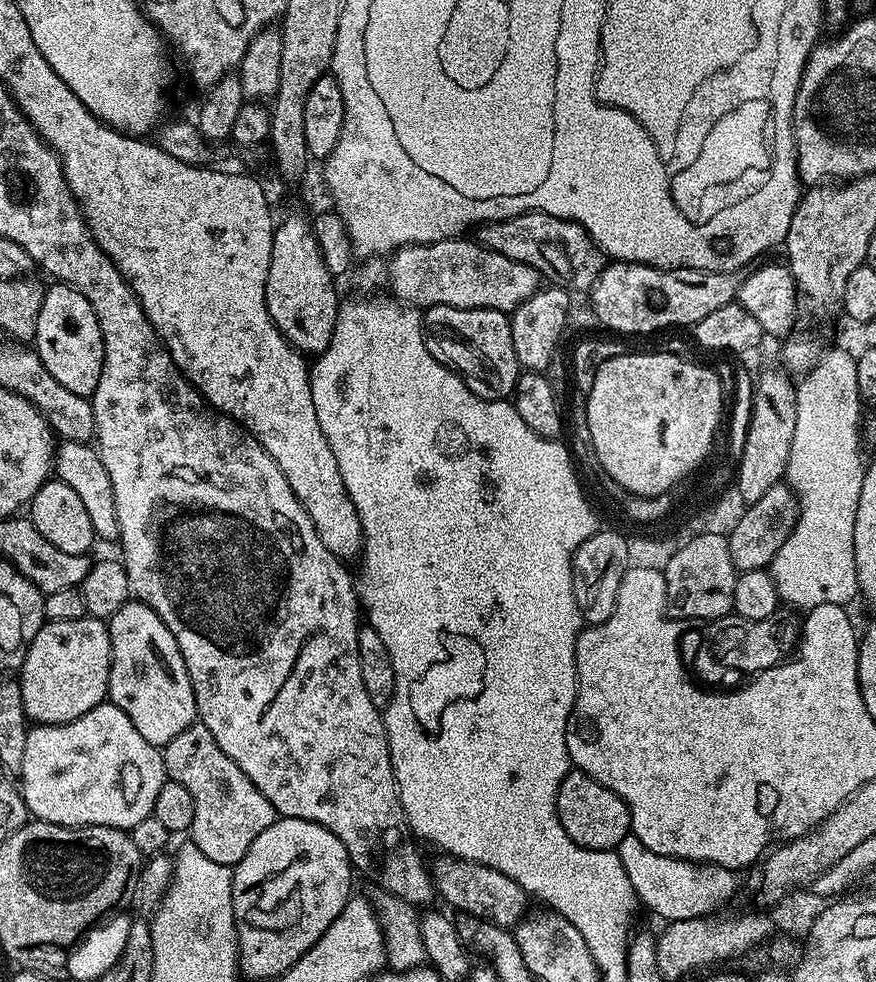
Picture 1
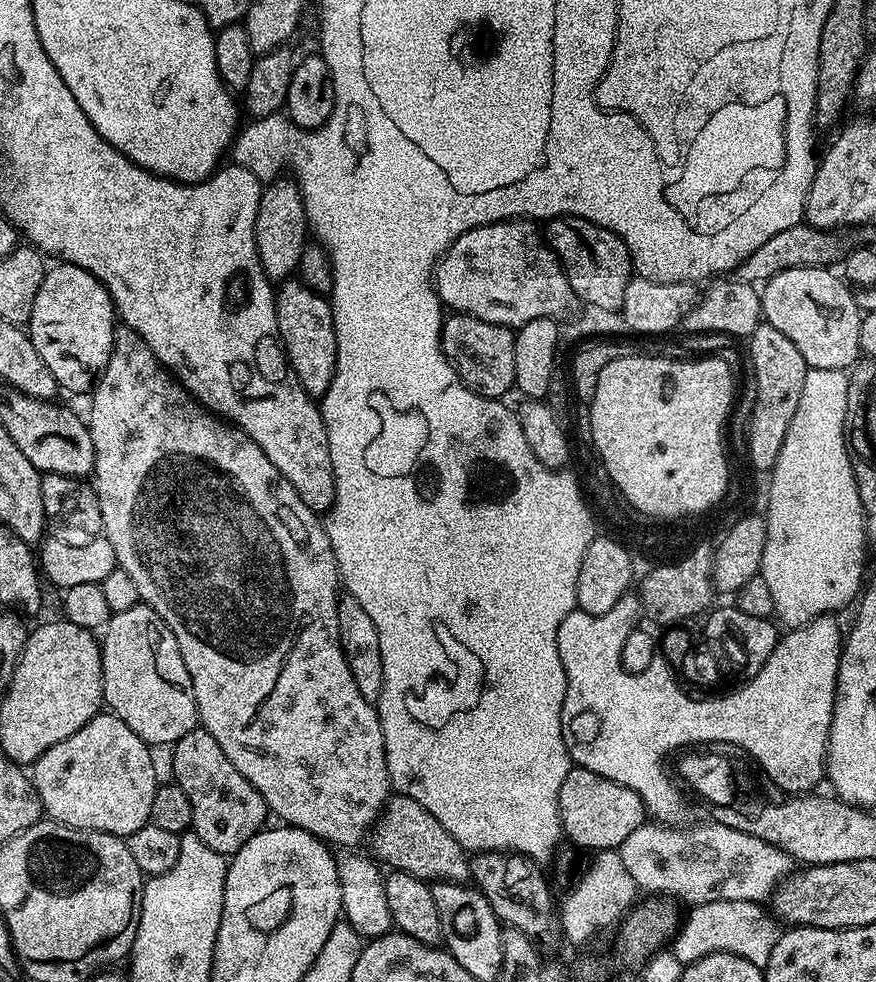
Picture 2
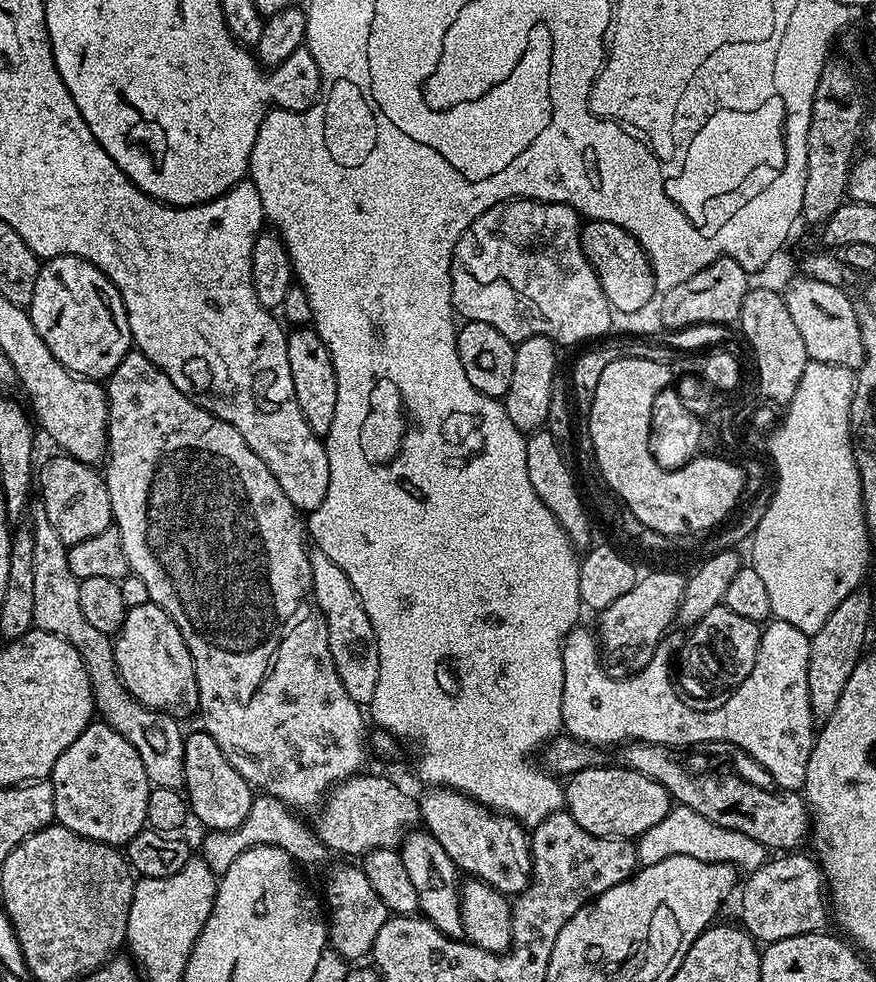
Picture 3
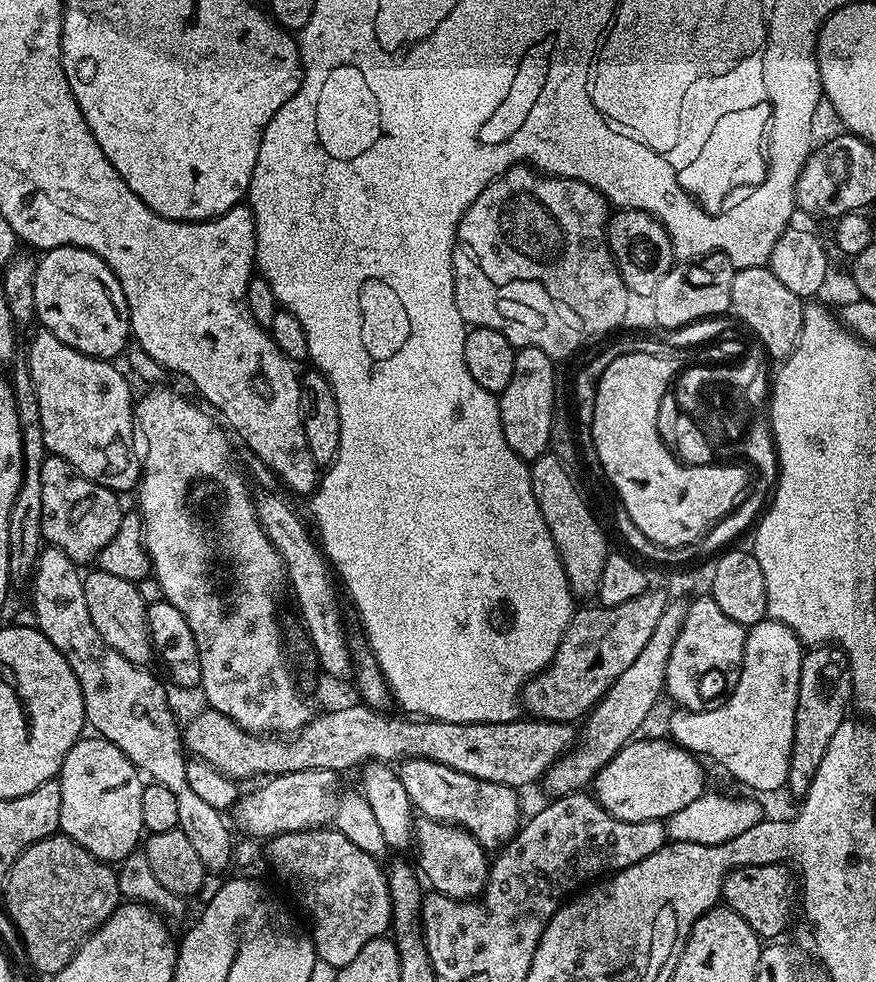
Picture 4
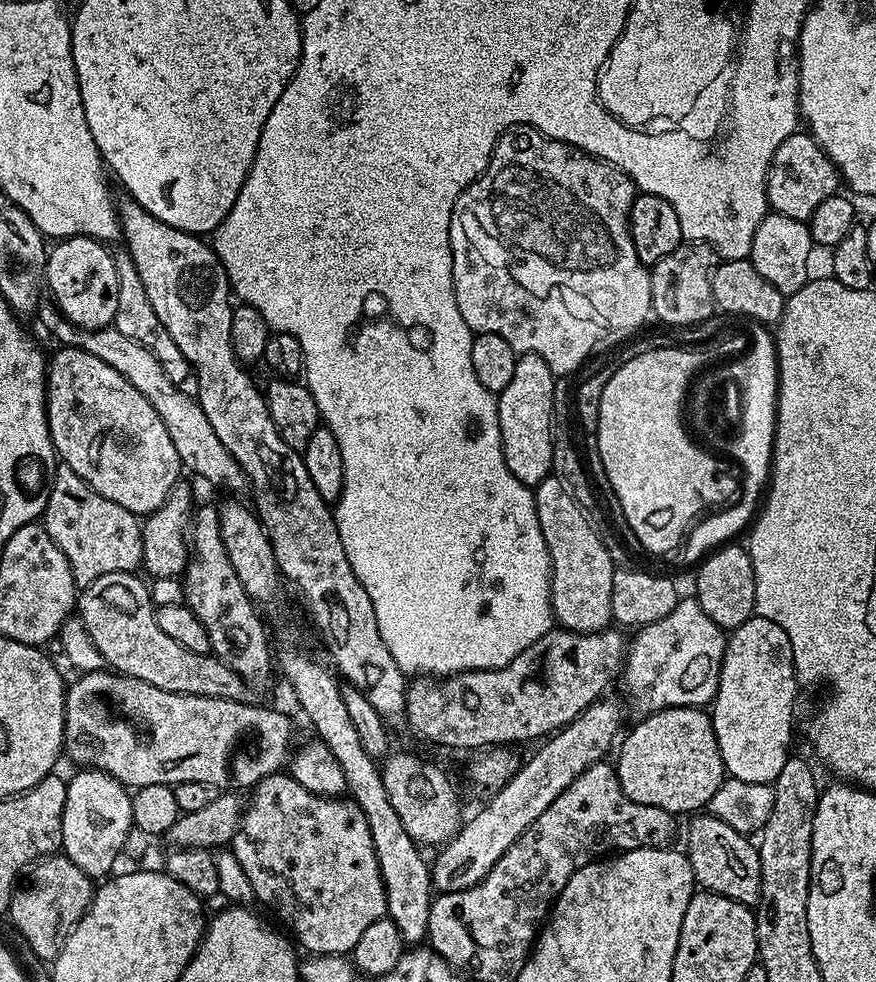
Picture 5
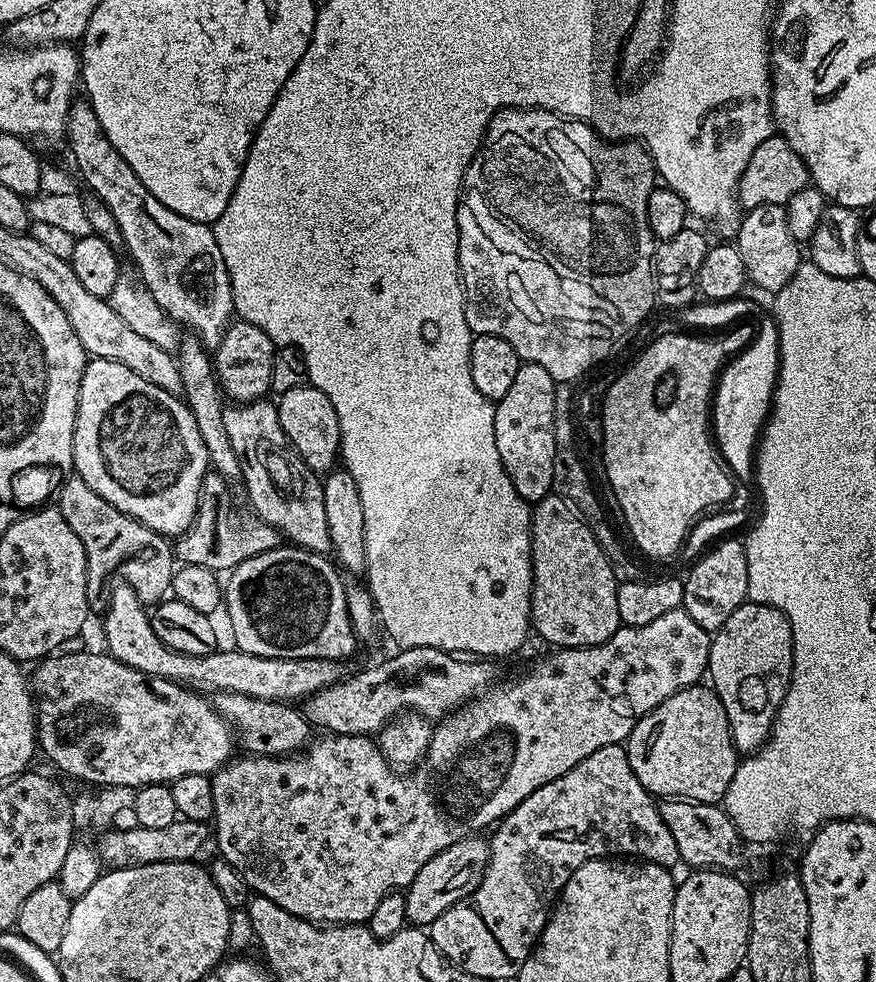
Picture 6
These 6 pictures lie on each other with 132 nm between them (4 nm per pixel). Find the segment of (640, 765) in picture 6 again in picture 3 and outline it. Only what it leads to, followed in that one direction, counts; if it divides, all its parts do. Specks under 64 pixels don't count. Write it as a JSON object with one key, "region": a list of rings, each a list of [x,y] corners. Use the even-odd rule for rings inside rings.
{"region":[[[597,766],[576,772],[567,777],[563,785],[566,811],[586,830],[595,836],[639,838],[650,826],[662,822],[670,807],[668,791],[658,782],[638,774],[633,768]]]}

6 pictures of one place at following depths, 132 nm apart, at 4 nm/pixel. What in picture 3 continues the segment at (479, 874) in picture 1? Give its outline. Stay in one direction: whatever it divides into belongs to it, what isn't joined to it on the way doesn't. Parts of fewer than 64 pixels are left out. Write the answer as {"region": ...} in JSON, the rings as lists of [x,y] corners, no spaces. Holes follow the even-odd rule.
{"region":[[[364,775],[341,780],[329,791],[322,807],[315,813],[317,838],[331,853],[341,852],[344,858],[362,858],[375,848],[399,849],[405,831],[415,829],[421,823],[420,806],[415,795],[407,796],[394,781],[384,776]]]}

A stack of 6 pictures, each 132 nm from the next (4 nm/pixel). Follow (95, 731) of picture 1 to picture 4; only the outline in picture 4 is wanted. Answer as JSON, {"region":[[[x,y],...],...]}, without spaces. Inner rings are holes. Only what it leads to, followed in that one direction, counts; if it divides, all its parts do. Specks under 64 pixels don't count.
{"region":[[[81,738],[60,767],[62,814],[60,832],[78,846],[90,850],[94,858],[119,862],[141,847],[145,835],[142,822],[142,790],[145,781],[136,765],[108,740]]]}

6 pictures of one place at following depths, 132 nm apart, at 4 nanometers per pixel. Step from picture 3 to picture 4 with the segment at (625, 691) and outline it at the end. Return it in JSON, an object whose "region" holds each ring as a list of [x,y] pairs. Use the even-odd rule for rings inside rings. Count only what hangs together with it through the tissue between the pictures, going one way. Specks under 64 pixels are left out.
{"region":[[[765,618],[762,622],[751,625],[746,631],[746,650],[744,651],[744,661],[742,662],[742,674],[738,678],[738,686],[728,696],[728,701],[722,706],[711,708],[709,712],[689,712],[687,710],[676,710],[676,713],[668,720],[668,728],[671,739],[679,744],[681,748],[687,748],[693,754],[705,752],[708,756],[713,756],[734,779],[740,784],[745,784],[748,788],[753,788],[756,792],[776,792],[783,789],[788,782],[788,771],[790,770],[790,750],[794,742],[794,710],[798,706],[798,678],[800,677],[800,657],[802,655],[802,645],[800,639],[792,633],[782,622],[771,618]]]}

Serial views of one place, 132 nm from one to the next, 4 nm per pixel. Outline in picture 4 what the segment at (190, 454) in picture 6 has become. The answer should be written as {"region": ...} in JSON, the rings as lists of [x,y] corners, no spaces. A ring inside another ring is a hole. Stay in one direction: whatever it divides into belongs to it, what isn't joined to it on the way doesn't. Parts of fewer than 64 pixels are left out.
{"region":[[[43,330],[28,344],[26,359],[38,390],[44,447],[86,478],[125,494],[140,483],[141,461],[132,453],[134,395],[115,363],[99,360],[66,346]]]}

